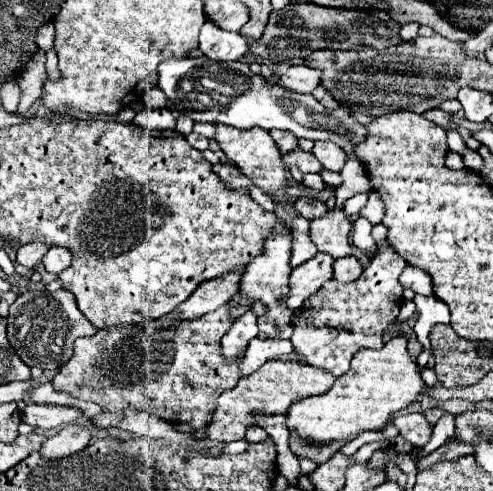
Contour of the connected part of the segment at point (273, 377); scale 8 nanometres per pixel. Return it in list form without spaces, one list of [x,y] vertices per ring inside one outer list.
[[[283,359],[265,361],[249,377],[241,377],[237,387],[229,391],[221,391],[221,395],[217,397],[217,407],[213,411],[211,421],[205,425],[203,435],[195,437],[195,451],[211,456],[220,455],[227,443],[245,439],[247,429],[255,425],[253,415],[281,415],[295,401],[309,395],[325,393],[333,385],[333,381],[335,377],[329,375],[329,371],[309,367],[309,363],[283,361]]]

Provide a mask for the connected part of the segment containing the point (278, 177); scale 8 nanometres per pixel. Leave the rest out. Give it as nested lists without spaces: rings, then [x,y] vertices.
[[[215,125],[215,127],[217,127],[215,139],[217,139],[219,147],[223,149],[223,153],[231,159],[231,163],[243,175],[247,175],[253,181],[253,185],[267,189],[269,197],[273,197],[277,203],[287,203],[287,199],[289,199],[289,195],[285,191],[289,187],[287,169],[285,169],[285,163],[283,163],[283,153],[279,151],[277,143],[271,139],[271,135],[263,129],[239,131],[239,129],[229,127],[229,125]]]

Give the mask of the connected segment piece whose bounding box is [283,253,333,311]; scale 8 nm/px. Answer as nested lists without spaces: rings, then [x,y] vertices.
[[[317,253],[313,259],[295,267],[289,277],[291,293],[283,299],[283,303],[291,311],[297,311],[297,307],[301,307],[301,303],[305,303],[313,293],[319,291],[319,287],[327,279],[333,277],[331,265],[333,265],[333,257],[329,257],[325,253]]]

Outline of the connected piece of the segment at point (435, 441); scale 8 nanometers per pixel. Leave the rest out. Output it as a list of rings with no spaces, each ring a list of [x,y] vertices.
[[[445,413],[439,421],[437,421],[437,425],[435,425],[435,431],[433,431],[433,437],[431,437],[431,441],[425,445],[425,447],[421,447],[421,457],[425,457],[425,455],[429,455],[431,451],[435,451],[435,449],[439,449],[449,437],[453,437],[453,429],[455,429],[455,415],[453,413]]]

